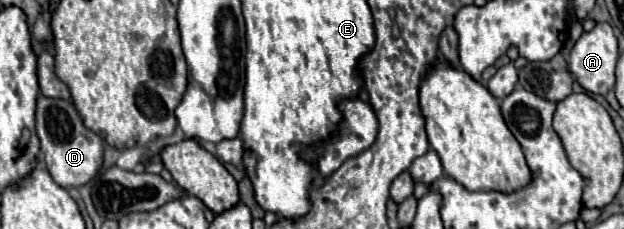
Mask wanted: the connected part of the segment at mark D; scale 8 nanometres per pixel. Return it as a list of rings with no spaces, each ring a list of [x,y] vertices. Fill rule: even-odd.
[[[38,97],[36,131],[40,137],[40,151],[52,179],[62,187],[80,187],[88,183],[102,165],[102,139],[84,127],[72,101]]]

